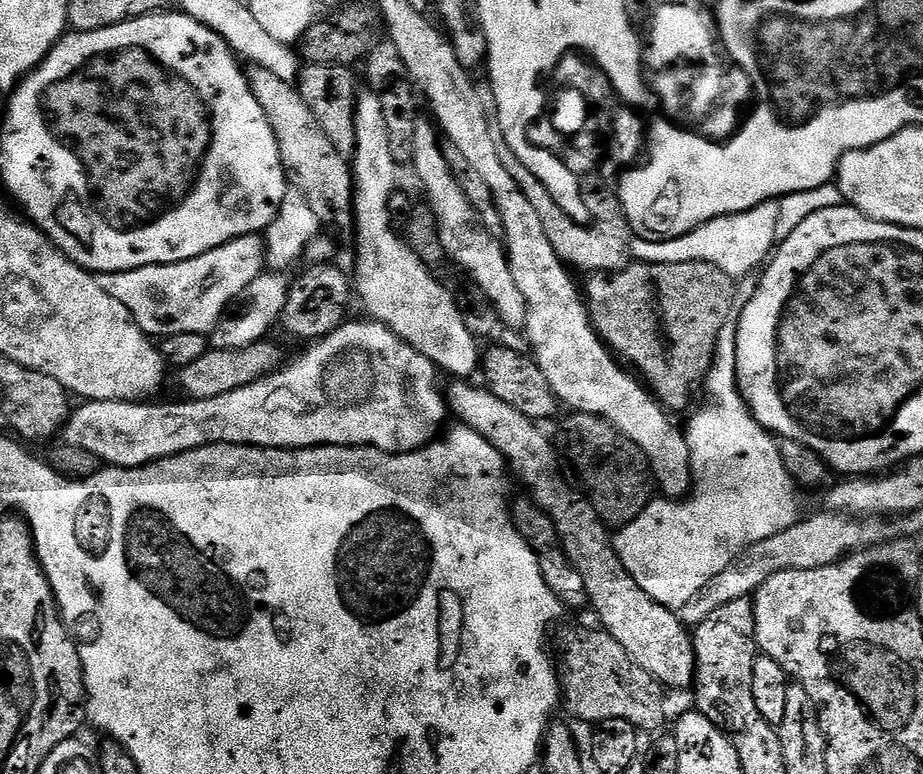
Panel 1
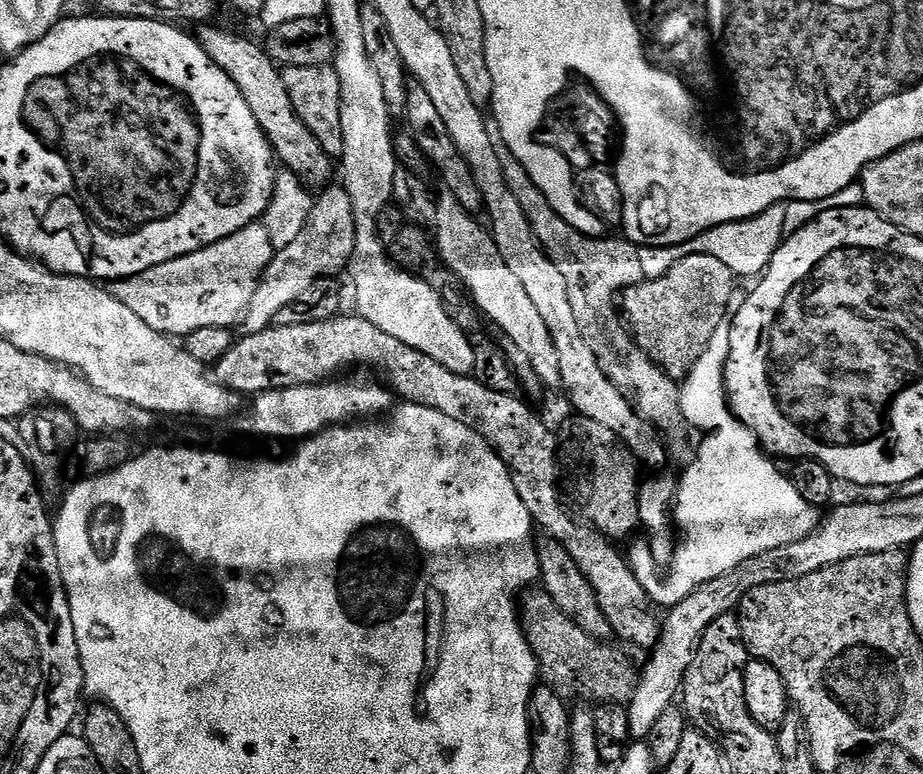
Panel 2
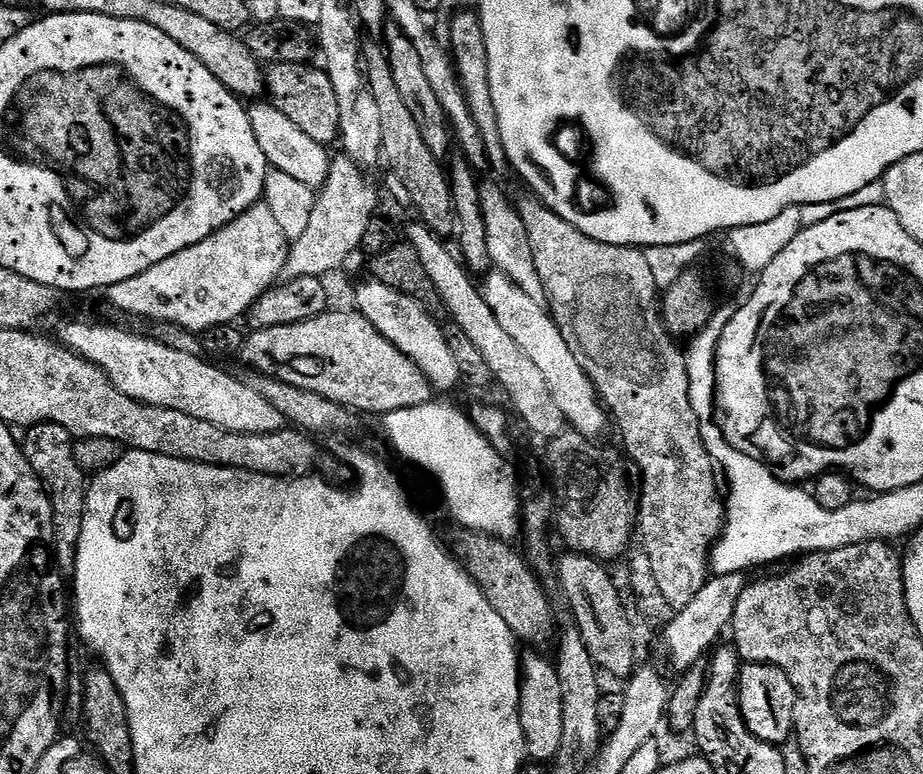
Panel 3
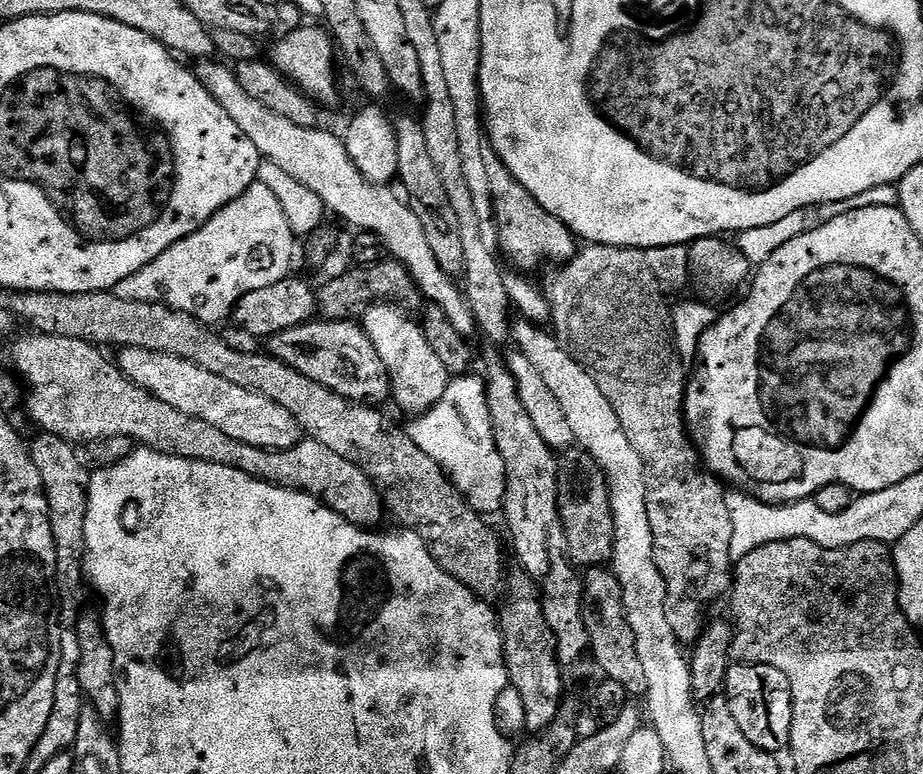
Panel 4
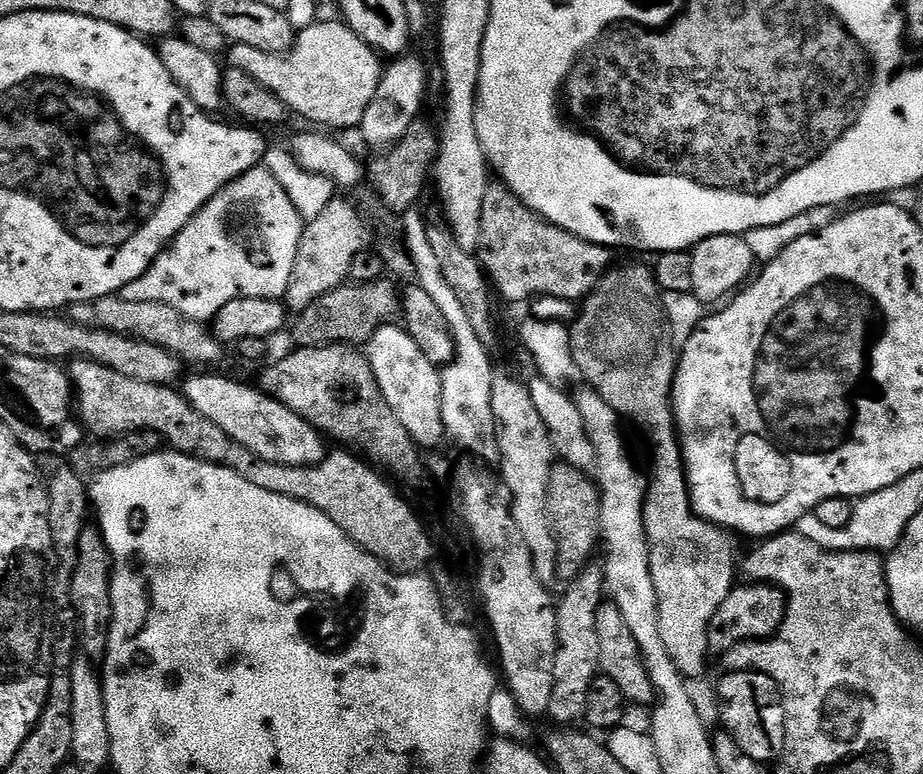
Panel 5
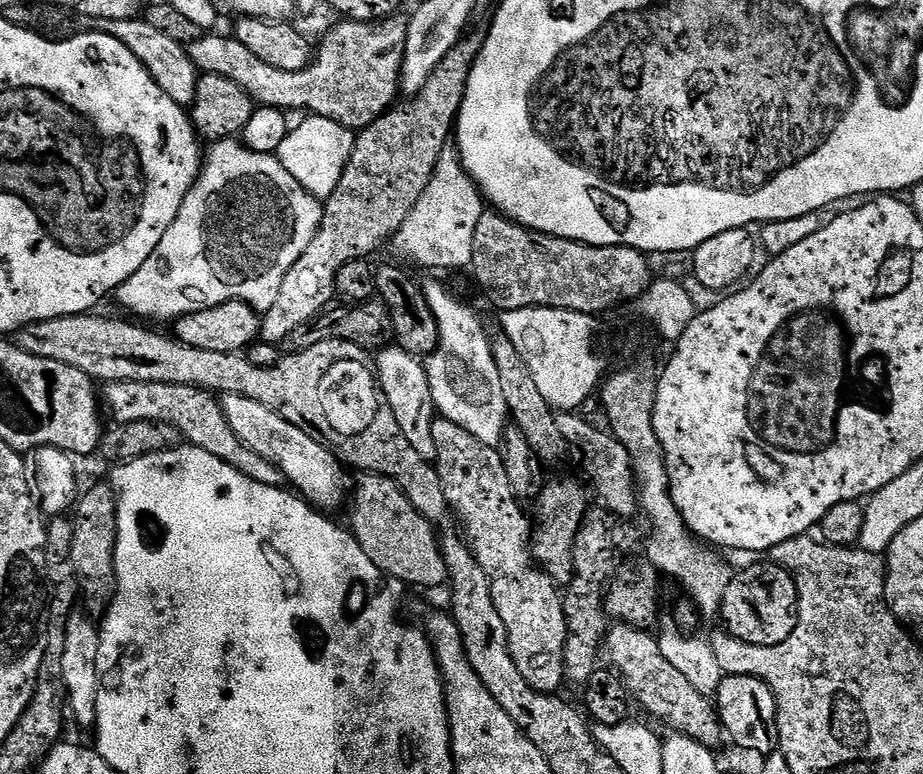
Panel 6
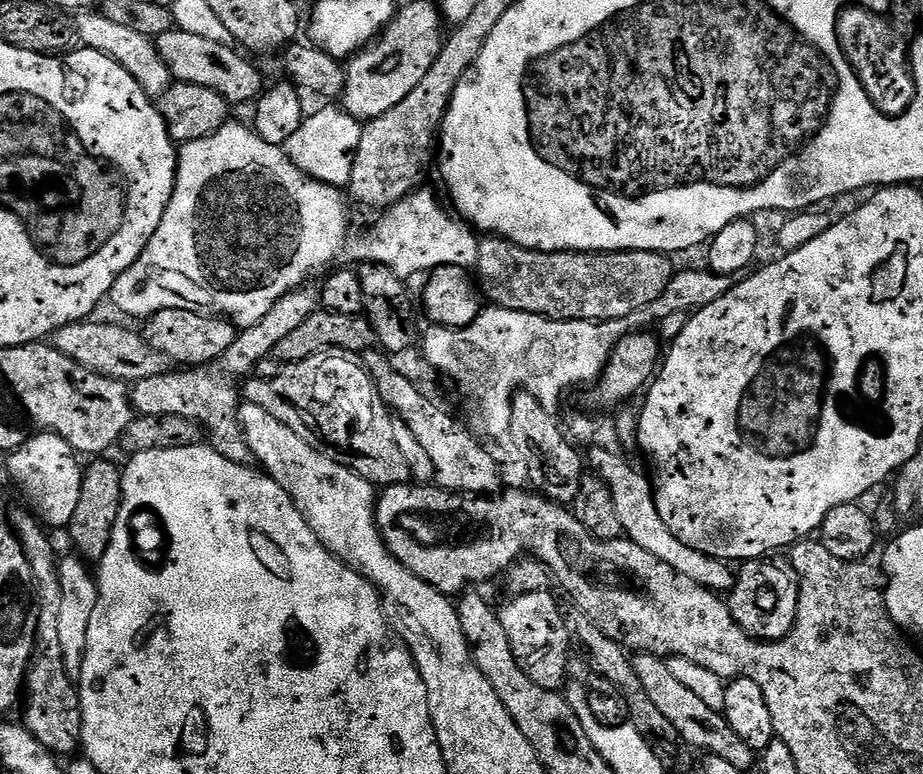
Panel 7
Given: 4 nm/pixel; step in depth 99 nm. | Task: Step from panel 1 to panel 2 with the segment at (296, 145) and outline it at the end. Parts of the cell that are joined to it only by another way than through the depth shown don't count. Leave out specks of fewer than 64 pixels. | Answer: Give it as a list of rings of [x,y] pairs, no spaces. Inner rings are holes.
[[[212,26],[201,27],[198,32],[202,50],[206,50],[210,59],[219,68],[226,70],[226,74],[230,74],[230,82],[234,82],[234,86],[238,86],[238,90],[242,90],[242,98],[246,98],[246,106],[250,106],[250,110],[254,110],[254,118],[258,118],[258,126],[268,135],[268,143],[272,146],[275,159],[287,171],[293,172],[304,183],[305,188],[323,190],[329,187],[333,183],[332,172],[334,176],[333,157],[328,156],[326,150],[322,150],[318,138],[314,138],[314,134],[310,134],[310,130],[306,130],[302,118],[298,118],[298,114],[294,110],[294,102],[290,102],[290,94],[286,94],[283,71],[269,58],[267,51],[261,45],[259,48],[254,41],[247,40],[246,37],[239,36],[236,32],[227,32],[224,28],[208,27]]]

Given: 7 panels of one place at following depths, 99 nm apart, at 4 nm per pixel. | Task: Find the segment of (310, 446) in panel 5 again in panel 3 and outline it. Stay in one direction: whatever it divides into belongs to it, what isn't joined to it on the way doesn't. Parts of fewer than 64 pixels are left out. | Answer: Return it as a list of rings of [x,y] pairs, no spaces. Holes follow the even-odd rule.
[[[72,320],[62,325],[58,333],[65,348],[94,362],[108,375],[112,385],[138,402],[182,410],[182,414],[202,418],[202,422],[214,422],[214,426],[238,434],[274,434],[286,427],[282,411],[266,402],[257,391],[250,390],[241,377],[207,364],[207,359],[162,346],[144,336],[112,324],[91,324],[88,320]]]

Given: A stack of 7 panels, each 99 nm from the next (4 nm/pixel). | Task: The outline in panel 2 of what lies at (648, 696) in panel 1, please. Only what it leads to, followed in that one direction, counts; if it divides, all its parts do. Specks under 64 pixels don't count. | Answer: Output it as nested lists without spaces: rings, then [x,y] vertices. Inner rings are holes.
[[[528,590],[523,593],[522,599],[518,604],[518,615],[520,618],[520,628],[523,630],[526,642],[536,659],[539,679],[547,687],[553,688],[566,702],[580,700],[576,702],[587,702],[592,706],[602,704],[627,705],[636,689],[638,679],[637,665],[632,665],[612,645],[612,642],[596,640],[590,634],[586,634],[582,630],[582,626],[578,626],[569,616],[562,614],[562,610],[558,610],[558,602],[554,602],[554,598],[550,598],[548,592],[543,590],[532,591],[536,590]]]

